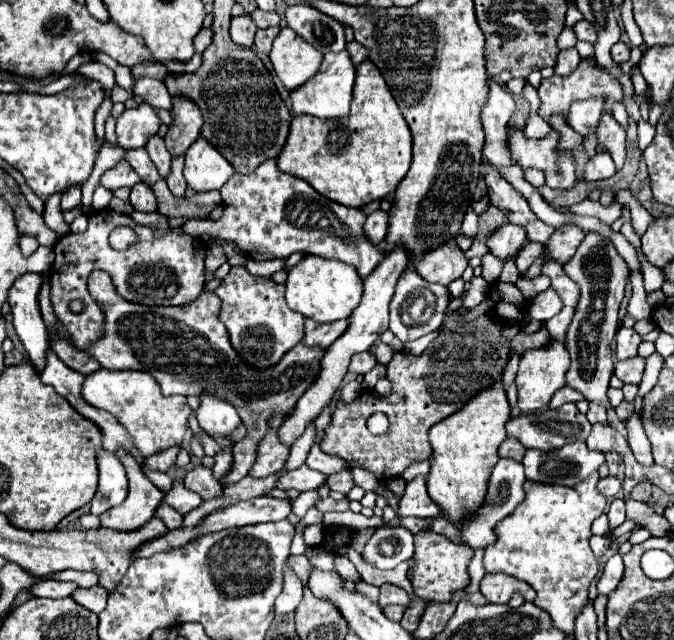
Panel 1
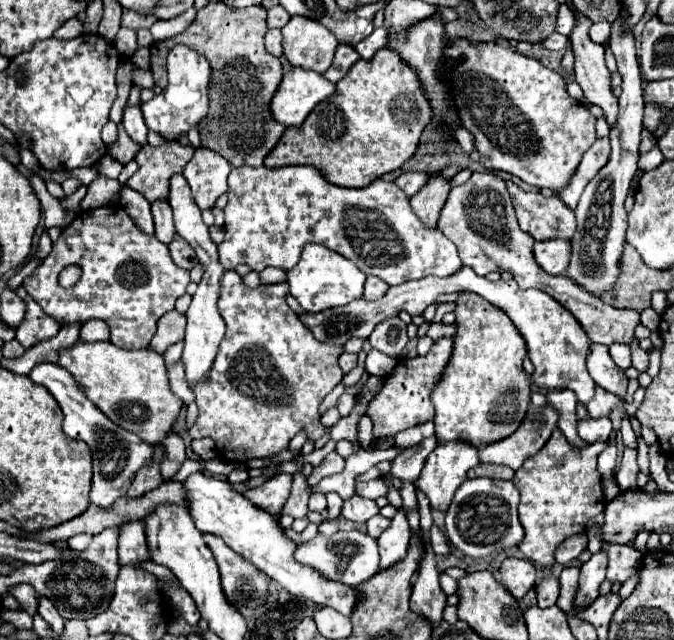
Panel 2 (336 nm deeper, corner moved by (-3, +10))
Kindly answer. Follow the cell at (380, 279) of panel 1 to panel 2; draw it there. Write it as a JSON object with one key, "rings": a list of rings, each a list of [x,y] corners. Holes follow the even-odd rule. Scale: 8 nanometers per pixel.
{"rings":[[[432,174],[428,184],[416,196],[410,198],[412,210],[418,214],[418,218],[426,228],[434,230],[438,226],[438,214],[446,204],[448,192],[450,192],[448,180],[442,180],[438,174]]]}

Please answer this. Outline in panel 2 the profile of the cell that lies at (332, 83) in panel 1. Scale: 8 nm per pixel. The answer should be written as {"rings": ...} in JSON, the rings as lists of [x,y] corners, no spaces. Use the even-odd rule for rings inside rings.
{"rings":[[[294,66],[284,74],[270,108],[274,118],[284,126],[300,126],[312,108],[334,92],[336,84],[324,74]]]}

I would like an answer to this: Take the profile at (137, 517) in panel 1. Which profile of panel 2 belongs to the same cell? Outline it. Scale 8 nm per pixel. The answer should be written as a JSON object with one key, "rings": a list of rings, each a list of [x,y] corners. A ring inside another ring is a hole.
{"rings":[[[142,520],[128,522],[122,526],[122,534],[118,536],[118,558],[122,566],[136,566],[142,560],[150,560],[144,528],[146,524]]]}

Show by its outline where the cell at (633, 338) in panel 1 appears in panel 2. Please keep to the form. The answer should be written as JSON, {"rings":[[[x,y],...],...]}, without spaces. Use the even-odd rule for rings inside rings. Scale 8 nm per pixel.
{"rings":[[[612,344],[610,346],[610,356],[614,358],[614,362],[622,370],[630,368],[630,346],[626,346],[626,344]]]}

